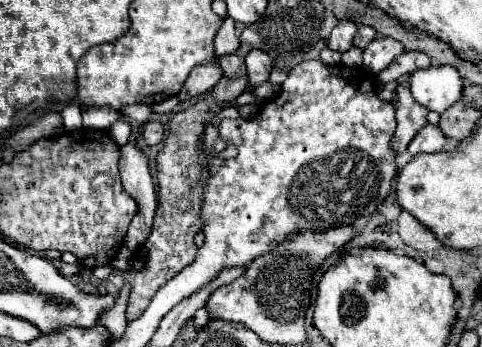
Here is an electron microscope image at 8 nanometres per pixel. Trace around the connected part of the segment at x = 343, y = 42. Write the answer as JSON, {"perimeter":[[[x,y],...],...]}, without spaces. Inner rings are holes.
{"perimeter":[[[340,20],[328,38],[328,48],[336,50],[336,52],[346,52],[346,48],[352,46],[356,30],[358,28],[352,20]]]}

